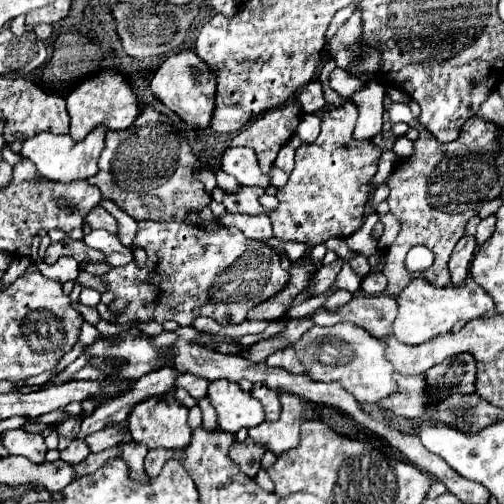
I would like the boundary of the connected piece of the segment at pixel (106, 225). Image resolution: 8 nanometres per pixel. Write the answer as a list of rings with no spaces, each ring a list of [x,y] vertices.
[[[97,206],[97,208],[93,208],[89,212],[87,224],[91,228],[103,228],[103,230],[107,230],[111,234],[117,234],[117,220],[105,208],[101,208],[101,206]]]

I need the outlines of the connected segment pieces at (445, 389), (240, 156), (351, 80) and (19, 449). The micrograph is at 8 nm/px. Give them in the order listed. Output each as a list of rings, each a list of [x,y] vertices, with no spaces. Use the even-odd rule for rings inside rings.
[[[457,354],[425,372],[427,404],[443,402],[441,396],[471,394],[475,384],[475,360],[471,354]]]
[[[229,148],[221,158],[221,168],[235,176],[241,186],[269,186],[269,178],[261,174],[257,156],[251,148]]]
[[[336,67],[329,76],[331,88],[343,98],[350,98],[351,94],[365,85],[359,78],[350,75],[343,69]]]
[[[5,430],[3,446],[13,456],[25,456],[27,460],[41,464],[47,454],[47,446],[41,434],[33,434],[27,430]]]

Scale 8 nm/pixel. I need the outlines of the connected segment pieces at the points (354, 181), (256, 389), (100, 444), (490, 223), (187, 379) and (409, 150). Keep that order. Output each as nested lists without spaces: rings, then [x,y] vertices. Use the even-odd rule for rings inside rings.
[[[345,102],[339,108],[329,108],[321,116],[321,134],[311,144],[301,144],[295,152],[295,170],[289,176],[289,182],[279,188],[277,200],[279,206],[269,212],[273,234],[279,240],[295,240],[307,244],[309,248],[329,240],[329,238],[349,238],[355,230],[363,226],[365,204],[371,192],[371,180],[377,172],[377,162],[381,156],[381,148],[369,142],[357,142],[353,138],[353,128],[357,122],[357,106],[353,102]]]
[[[253,386],[251,396],[257,398],[263,404],[265,410],[265,420],[277,420],[281,414],[281,404],[277,398],[277,392],[267,388],[267,386]]]
[[[105,426],[105,430],[99,430],[91,436],[85,438],[85,442],[89,444],[91,452],[101,452],[107,450],[111,446],[117,446],[123,442],[123,426]]]
[[[487,216],[487,218],[481,220],[481,224],[477,226],[477,244],[481,246],[487,238],[491,238],[493,232],[495,232],[495,216]]]
[[[180,373],[175,381],[175,386],[183,388],[189,394],[197,399],[207,397],[207,388],[209,382],[201,377],[197,377],[191,373]]]
[[[401,136],[401,138],[395,142],[393,150],[395,150],[395,154],[397,154],[399,158],[409,158],[409,156],[413,156],[413,142],[407,140],[405,136]]]

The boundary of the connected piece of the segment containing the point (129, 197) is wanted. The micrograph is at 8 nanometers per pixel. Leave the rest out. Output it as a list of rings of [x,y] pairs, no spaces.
[[[147,108],[129,128],[107,132],[107,144],[99,158],[99,172],[89,178],[89,184],[97,186],[105,200],[113,200],[137,222],[173,222],[183,220],[187,208],[199,212],[213,200],[211,194],[205,192],[203,184],[193,176],[193,168],[197,164],[197,156],[181,132],[177,132],[173,120],[153,108]]]

